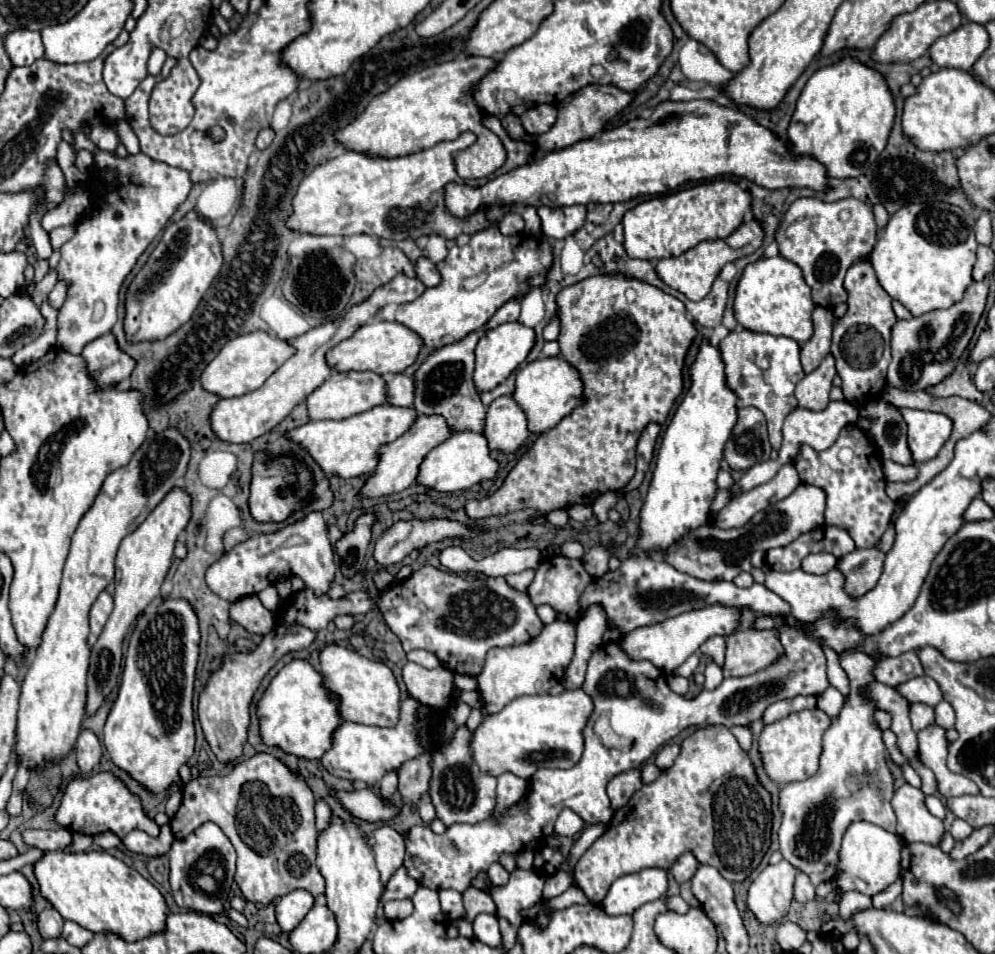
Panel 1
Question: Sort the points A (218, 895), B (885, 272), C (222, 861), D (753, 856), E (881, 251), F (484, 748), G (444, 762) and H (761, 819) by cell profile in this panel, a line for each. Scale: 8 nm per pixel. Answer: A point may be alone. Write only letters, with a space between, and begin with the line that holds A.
A C
B E
D H
F
G

